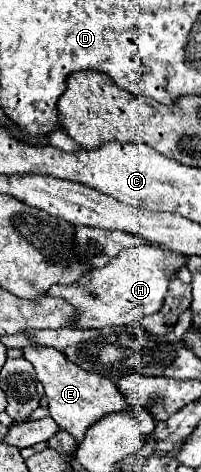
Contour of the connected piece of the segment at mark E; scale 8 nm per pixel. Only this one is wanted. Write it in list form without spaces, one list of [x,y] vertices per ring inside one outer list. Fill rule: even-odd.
[[[24,347],[24,359],[28,359],[40,383],[44,385],[46,397],[48,397],[48,409],[50,417],[64,429],[68,431],[76,443],[82,443],[84,433],[88,427],[92,427],[96,421],[100,421],[104,415],[118,413],[118,411],[128,411],[126,399],[118,393],[116,385],[108,377],[100,377],[96,373],[84,371],[78,365],[72,365],[60,351],[50,349],[50,347]]]

